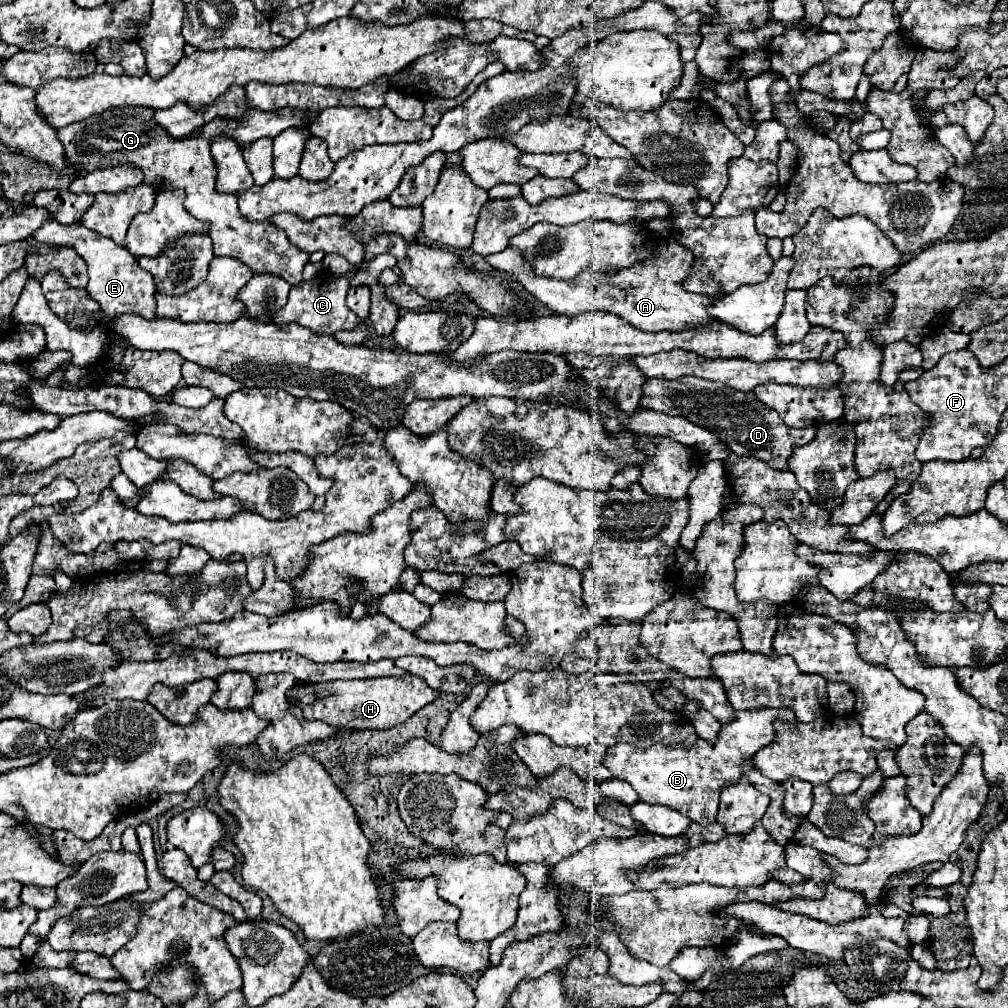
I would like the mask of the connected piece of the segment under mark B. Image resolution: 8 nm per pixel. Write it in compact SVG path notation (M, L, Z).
M758 708L758 710L744 710L738 712L738 716L734 718L734 722L724 724L720 730L720 738L716 740L716 744L704 744L704 740L698 740L698 744L686 748L680 744L672 744L672 746L664 746L664 744L652 744L648 748L634 748L630 744L616 744L610 746L606 750L606 758L604 758L604 766L614 774L614 778L628 782L640 796L640 802L646 804L662 804L668 808L676 808L680 814L688 816L690 820L694 820L696 824L712 824L716 820L716 812L718 812L718 802L720 802L720 792L726 784L730 782L738 782L742 772L740 766L746 758L754 756L754 752L758 752L764 746L770 746L774 742L774 724L776 722L784 722L784 724L796 724L796 716L794 710L790 708Z

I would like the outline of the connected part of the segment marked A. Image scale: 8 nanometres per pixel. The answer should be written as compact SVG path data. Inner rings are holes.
M666 236L660 240L654 254L650 254L650 260L638 262L630 268L622 268L614 276L608 276L596 268L586 268L586 272L578 274L574 280L568 280L568 282L540 278L540 276L534 276L534 272L530 272L530 266L522 258L522 254L514 248L506 248L504 252L488 256L486 262L492 264L496 270L512 274L514 280L526 286L526 290L532 296L536 296L542 304L546 304L556 314L578 316L578 314L594 312L594 310L612 312L618 318L626 320L628 324L644 332L662 332L662 330L682 332L686 328L710 326L718 320L708 316L708 308L724 296L724 294L708 296L708 294L696 294L696 292L684 290L686 276L692 272L692 266L694 266L694 256L686 246L678 244L672 236Z

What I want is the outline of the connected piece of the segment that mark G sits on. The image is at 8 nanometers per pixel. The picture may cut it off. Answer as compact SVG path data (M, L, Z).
M116 108L114 112L102 112L90 116L78 124L68 124L58 130L58 138L66 148L66 158L78 168L92 172L100 168L112 168L120 164L134 164L144 172L144 182L156 190L184 188L186 210L198 220L210 222L210 236L214 238L214 254L242 260L252 268L254 274L270 272L284 278L288 284L302 282L302 268L308 262L308 254L290 246L286 232L266 224L250 224L242 220L234 196L216 192L216 162L210 154L210 144L198 140L178 140L166 130L158 128L152 120L152 108Z

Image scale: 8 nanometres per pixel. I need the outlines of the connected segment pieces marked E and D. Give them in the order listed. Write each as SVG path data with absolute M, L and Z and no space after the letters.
M46 220L38 232L32 234L34 240L48 244L48 246L66 246L74 248L88 266L88 294L100 304L100 310L104 314L104 330L108 336L118 336L118 340L124 340L118 332L114 332L110 326L114 320L122 314L136 314L142 318L156 318L156 286L152 276L138 266L138 260L126 252L124 246L114 244L110 238L100 236L98 232L92 232L84 228L82 224L60 224L56 220Z
M682 376L678 380L652 378L644 386L640 406L668 412L670 416L684 416L690 422L710 430L738 456L752 456L766 462L774 470L788 470L788 462L796 446L808 444L816 436L816 428L790 428L782 422L778 412L762 404L754 392L738 392L718 382L696 376Z

